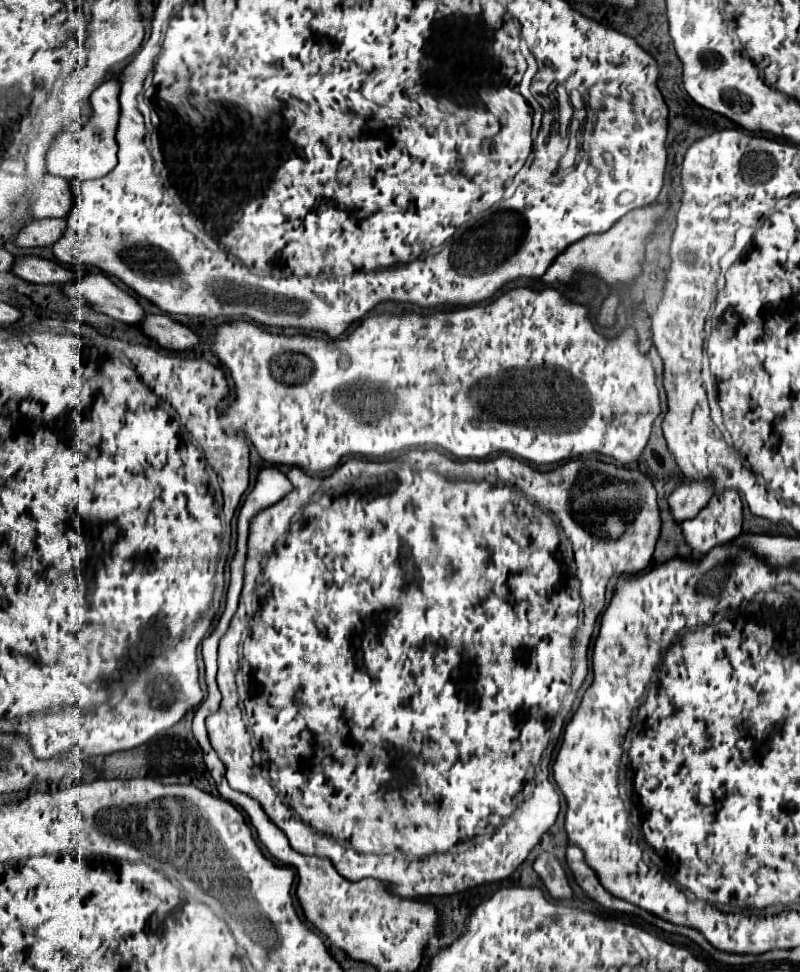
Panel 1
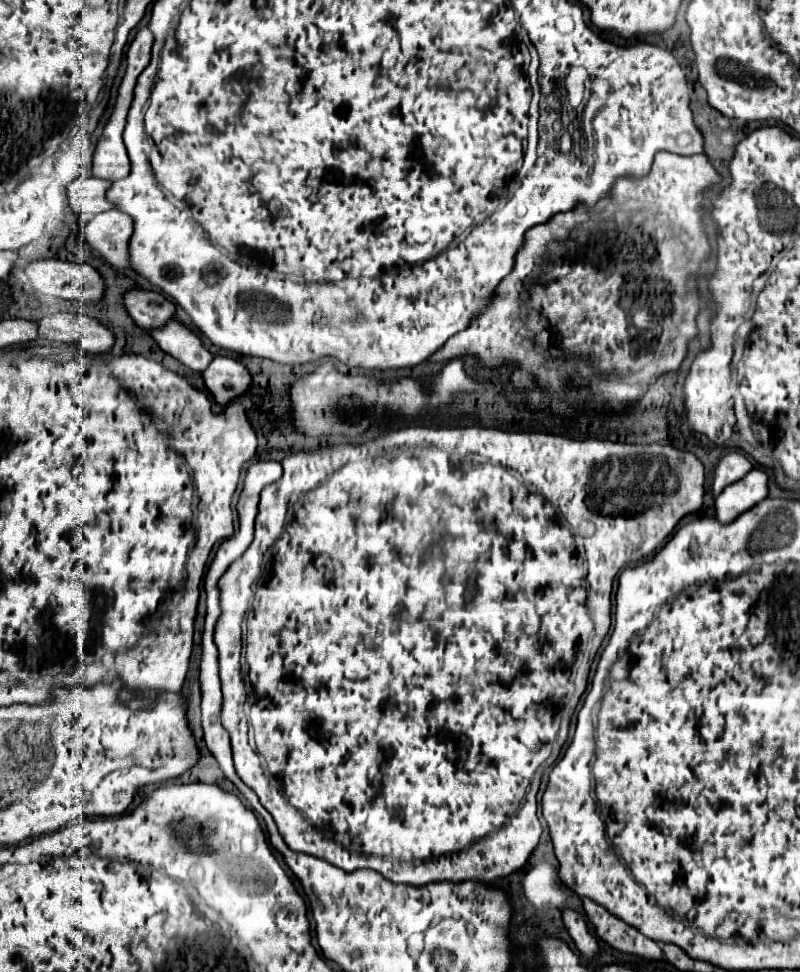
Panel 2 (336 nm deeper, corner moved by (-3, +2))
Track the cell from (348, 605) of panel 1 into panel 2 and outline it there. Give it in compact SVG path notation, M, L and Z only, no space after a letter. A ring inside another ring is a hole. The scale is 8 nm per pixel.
M409 426L409 428L397 428L387 432L387 436L377 438L377 442L365 442L365 444L335 444L335 446L325 446L313 452L297 452L291 454L283 460L283 476L281 480L269 484L261 492L261 502L259 502L259 514L257 514L257 524L255 524L255 540L251 542L249 550L235 560L229 570L223 574L219 580L219 600L221 600L221 616L215 626L215 644L219 648L219 666L221 666L221 684L223 684L223 728L231 736L231 750L233 750L233 760L235 760L235 770L239 778L259 796L259 802L263 808L269 810L273 816L279 834L287 842L287 846L293 852L303 852L309 856L317 856L321 860L327 860L329 864L353 872L359 868L369 868L379 872L383 878L391 880L393 884L411 884L411 886L425 886L431 882L441 882L441 880L485 880L493 882L495 878L507 876L511 872L517 872L525 866L529 854L539 842L541 836L541 824L537 816L538 803L535 796L539 791L542 773L557 761L562 747L568 739L569 725L575 706L587 688L587 678L589 678L589 668L593 662L593 656L597 654L603 638L607 636L609 624L611 624L611 584L615 574L625 566L625 564L635 564L643 560L645 556L653 554L657 546L665 542L665 538L673 532L677 522L691 514L697 512L703 506L703 496L705 496L705 468L699 462L699 458L691 452L681 452L673 446L657 446L657 444L647 444L647 446L631 446L631 444L617 444L617 442L607 442L607 440L571 440L555 434L543 434L543 432L503 432L497 428L481 428L481 426L471 426L471 428L431 428L425 426ZM377 444L377 446L375 446ZM467 464L467 466L465 466ZM465 466L465 468L463 468ZM529 484L529 486L527 486ZM643 488L643 490L641 490ZM503 500L503 502L501 502ZM553 502L553 504L549 504ZM503 506L503 512L501 512ZM511 506L519 510L519 516L509 514L513 512ZM561 510L565 512L561 514ZM569 510L569 512L567 512ZM565 514L569 516L585 516L585 522L593 526L593 532L589 532L585 538L565 522ZM453 524L461 524L461 538L453 534ZM507 524L507 526L505 526ZM509 526L513 532L509 534ZM515 540L515 542L513 542ZM519 542L519 544L517 544ZM525 542L525 546L521 544ZM243 640L245 640L245 668L241 664L241 654L243 654ZM561 712L561 716L559 716ZM561 722L561 726L559 726ZM525 808L525 810L523 810ZM301 812L301 814L297 814Z

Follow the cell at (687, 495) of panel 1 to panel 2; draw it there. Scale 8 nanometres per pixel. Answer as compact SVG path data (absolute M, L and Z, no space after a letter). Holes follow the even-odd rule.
M729 452L727 456L723 456L717 464L717 472L715 472L715 480L713 480L713 496L719 496L725 486L741 480L751 468L753 468L753 464L745 454Z

